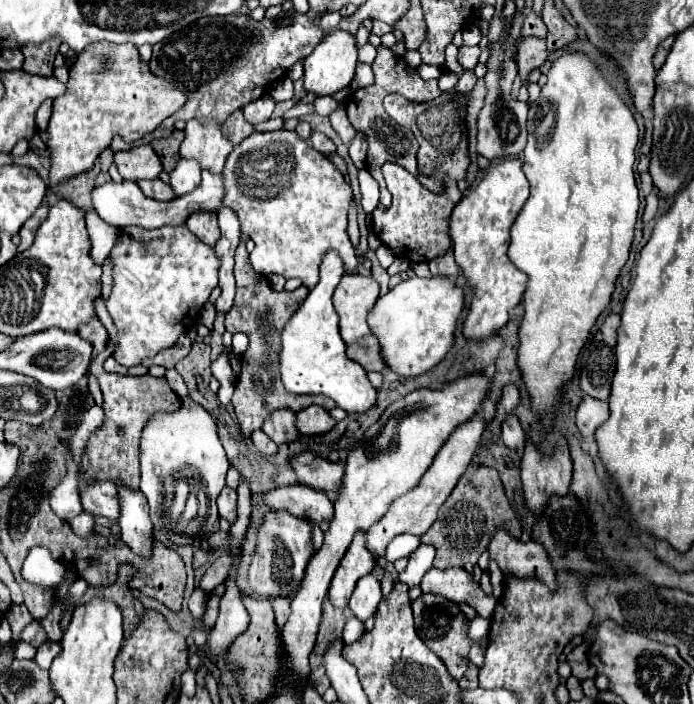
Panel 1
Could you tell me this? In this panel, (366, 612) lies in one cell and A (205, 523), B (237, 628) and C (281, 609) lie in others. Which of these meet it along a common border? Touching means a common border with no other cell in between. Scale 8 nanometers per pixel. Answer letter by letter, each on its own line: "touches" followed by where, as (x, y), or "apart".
A: apart
B: apart
C: apart

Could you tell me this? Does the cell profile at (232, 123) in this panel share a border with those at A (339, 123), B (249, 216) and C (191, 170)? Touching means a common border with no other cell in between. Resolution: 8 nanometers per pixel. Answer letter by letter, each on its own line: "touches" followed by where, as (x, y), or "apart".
A: apart
B: touches (243, 139)
C: apart

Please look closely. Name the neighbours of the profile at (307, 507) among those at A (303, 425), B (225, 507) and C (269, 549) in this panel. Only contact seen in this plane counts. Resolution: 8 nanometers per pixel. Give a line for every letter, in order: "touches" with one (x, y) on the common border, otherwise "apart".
A: apart
B: apart
C: touches (290, 513)

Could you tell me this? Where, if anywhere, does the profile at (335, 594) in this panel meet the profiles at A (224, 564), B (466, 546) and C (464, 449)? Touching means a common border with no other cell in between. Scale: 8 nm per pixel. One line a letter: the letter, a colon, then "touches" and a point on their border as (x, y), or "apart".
A: apart
B: apart
C: touches (367, 547)

